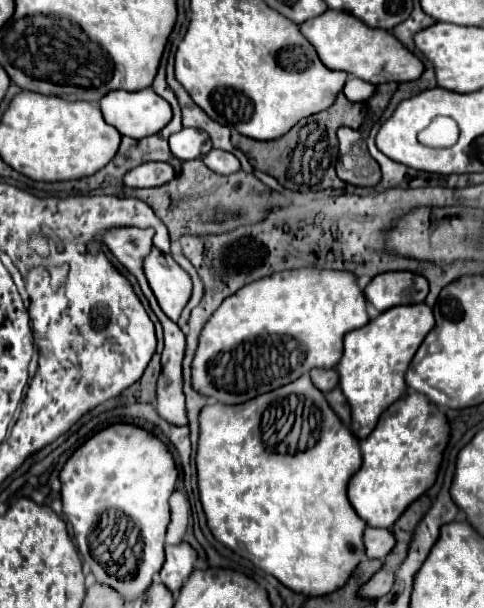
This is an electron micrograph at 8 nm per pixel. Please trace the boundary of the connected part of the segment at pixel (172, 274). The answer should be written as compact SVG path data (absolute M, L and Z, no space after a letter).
M151 247L145 257L145 275L163 313L171 321L177 321L191 297L189 275L173 261L171 255L161 253L157 247Z

